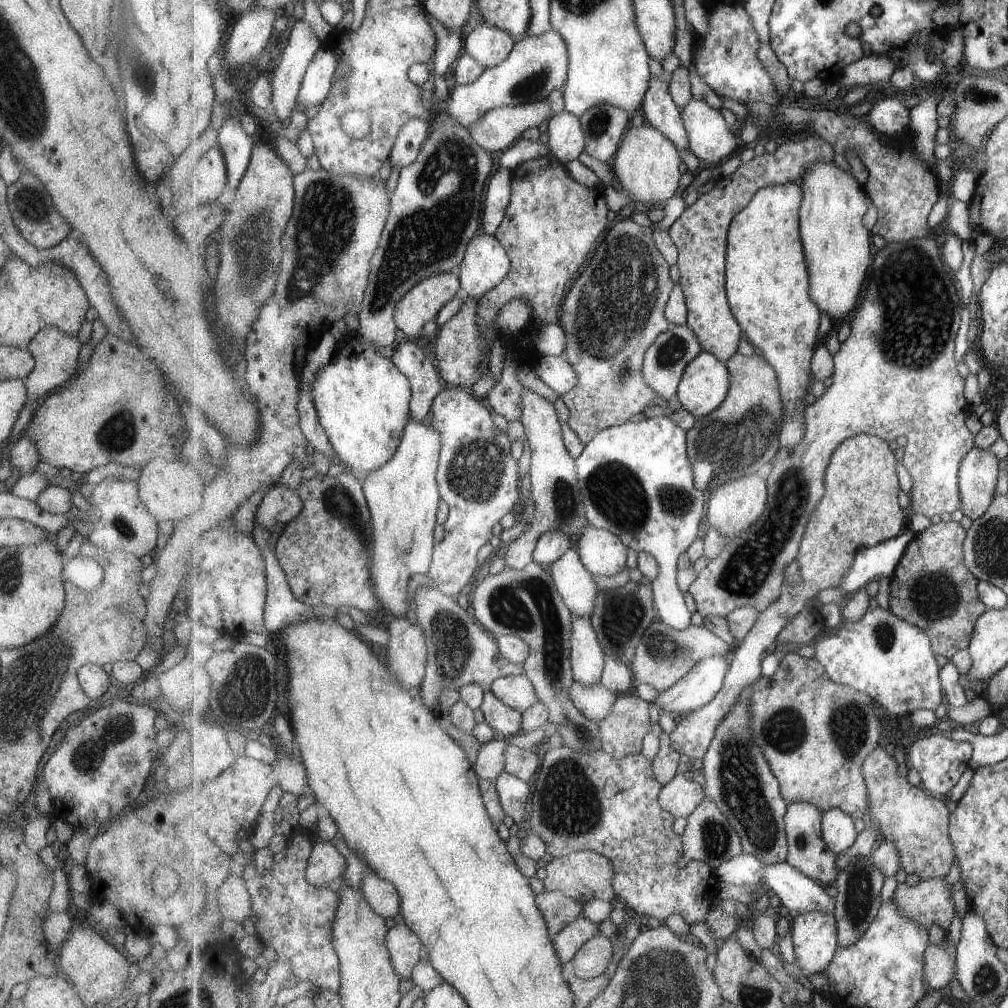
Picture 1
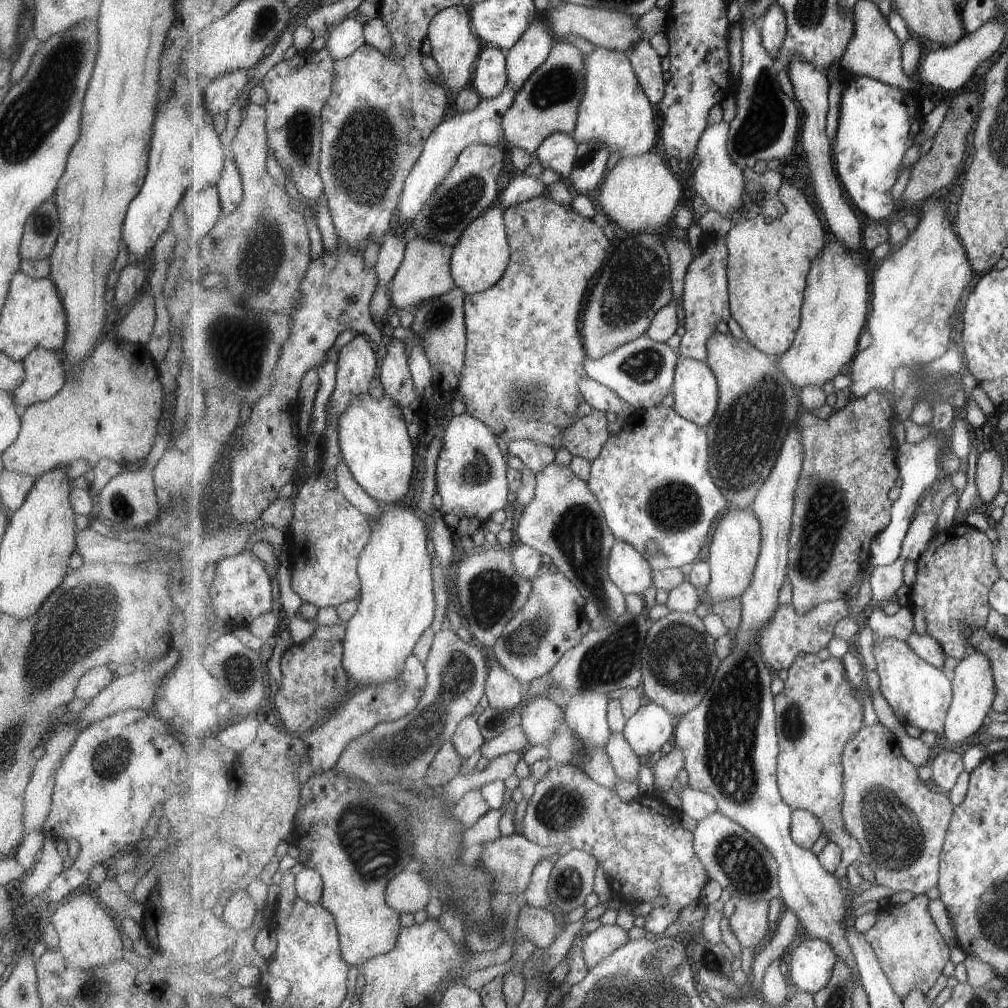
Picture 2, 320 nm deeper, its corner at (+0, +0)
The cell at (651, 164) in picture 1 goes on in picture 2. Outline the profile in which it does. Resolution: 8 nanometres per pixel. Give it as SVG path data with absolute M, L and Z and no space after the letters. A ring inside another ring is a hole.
M657 152L621 158L599 190L598 199L607 218L632 234L661 233L673 220L683 194L679 177L669 170L667 162Z

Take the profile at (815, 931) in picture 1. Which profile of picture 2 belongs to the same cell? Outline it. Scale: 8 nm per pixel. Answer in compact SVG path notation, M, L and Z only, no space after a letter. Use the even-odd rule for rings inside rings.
M806 938L791 954L788 977L793 987L815 996L831 982L839 958L829 942Z

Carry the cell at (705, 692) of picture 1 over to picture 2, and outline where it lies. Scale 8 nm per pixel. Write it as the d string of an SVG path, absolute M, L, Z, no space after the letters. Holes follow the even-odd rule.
M657 703L642 706L627 722L623 732L627 742L633 747L637 756L651 756L656 758L657 753L665 746L671 743L676 731L678 720L661 705Z

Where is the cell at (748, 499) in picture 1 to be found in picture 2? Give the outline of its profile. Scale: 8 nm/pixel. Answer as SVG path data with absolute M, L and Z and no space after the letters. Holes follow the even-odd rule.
M731 506L716 525L707 560L712 572L712 579L706 590L708 599L701 603L695 612L702 619L713 613L716 603L744 596L745 591L752 585L761 554L762 524L752 508L741 510L736 506Z

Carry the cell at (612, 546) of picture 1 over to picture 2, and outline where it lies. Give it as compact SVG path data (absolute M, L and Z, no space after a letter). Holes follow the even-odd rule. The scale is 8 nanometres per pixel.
M618 541L609 555L608 571L613 582L625 594L643 596L643 592L654 586L654 568L637 547Z

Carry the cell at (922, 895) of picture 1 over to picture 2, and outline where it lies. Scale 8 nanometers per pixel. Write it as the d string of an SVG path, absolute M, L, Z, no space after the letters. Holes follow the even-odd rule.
M915 895L910 901L901 905L885 904L878 910L877 922L862 935L875 949L882 969L888 976L895 992L905 998L912 990L920 990L927 994L935 986L937 979L943 974L945 964L951 960L951 948L945 942L940 930L935 926L935 921L929 912L930 899L925 895Z

